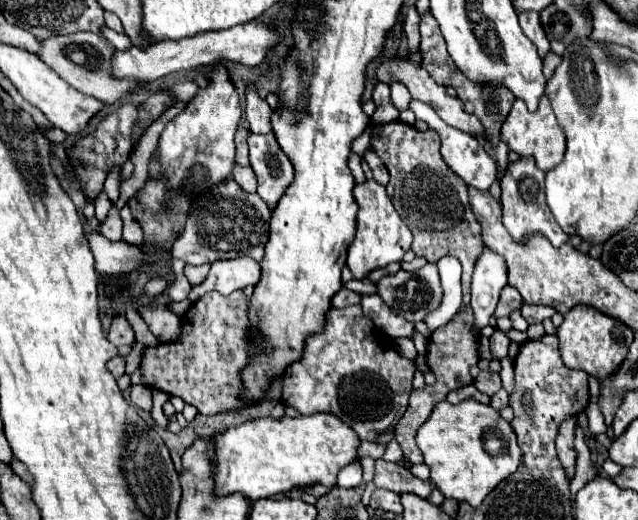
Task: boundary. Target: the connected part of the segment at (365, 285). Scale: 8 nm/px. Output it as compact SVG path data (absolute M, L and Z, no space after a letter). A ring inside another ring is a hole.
M352 279L352 281L348 281L344 287L346 287L346 289L354 289L354 291L360 293L360 295L372 295L372 293L376 293L376 283L372 283L370 279L362 279L362 281Z

